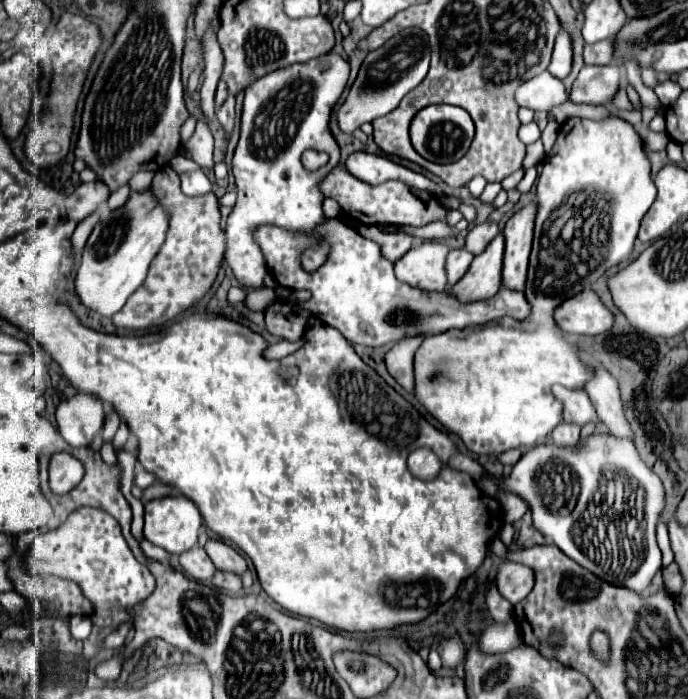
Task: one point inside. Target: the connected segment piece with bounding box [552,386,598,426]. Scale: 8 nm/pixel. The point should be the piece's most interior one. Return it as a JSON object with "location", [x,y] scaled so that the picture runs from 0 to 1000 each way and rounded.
{"location":[839,582]}

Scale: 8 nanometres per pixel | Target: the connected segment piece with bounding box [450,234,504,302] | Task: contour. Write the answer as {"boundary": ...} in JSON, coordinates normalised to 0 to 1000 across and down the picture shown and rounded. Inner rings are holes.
{"boundary":[[[724,335],[709,349],[709,355],[686,372],[680,389],[660,409],[654,409],[657,421],[663,421],[669,432],[715,426],[727,415],[730,369],[733,369],[733,338]]]}

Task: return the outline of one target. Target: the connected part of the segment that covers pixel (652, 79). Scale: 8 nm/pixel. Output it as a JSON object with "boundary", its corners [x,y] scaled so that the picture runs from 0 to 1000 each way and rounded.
{"boundary":[[[933,97],[933,117],[942,123],[942,126],[951,126],[953,120],[971,114],[971,106],[959,106],[959,103],[951,103],[948,97]]]}

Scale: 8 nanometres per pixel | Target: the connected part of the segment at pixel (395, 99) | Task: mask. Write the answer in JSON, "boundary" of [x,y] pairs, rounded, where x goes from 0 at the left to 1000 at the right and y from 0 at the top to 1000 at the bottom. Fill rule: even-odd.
{"boundary":[[[610,40],[581,43],[581,49],[573,49],[564,60],[558,60],[558,66],[535,74],[523,94],[520,112],[491,160],[494,183],[512,192],[517,183],[523,183],[523,177],[541,175],[544,169],[570,160],[581,149],[581,143],[616,114],[616,109],[622,106],[622,92],[625,92],[622,49],[616,49],[616,43]]]}

